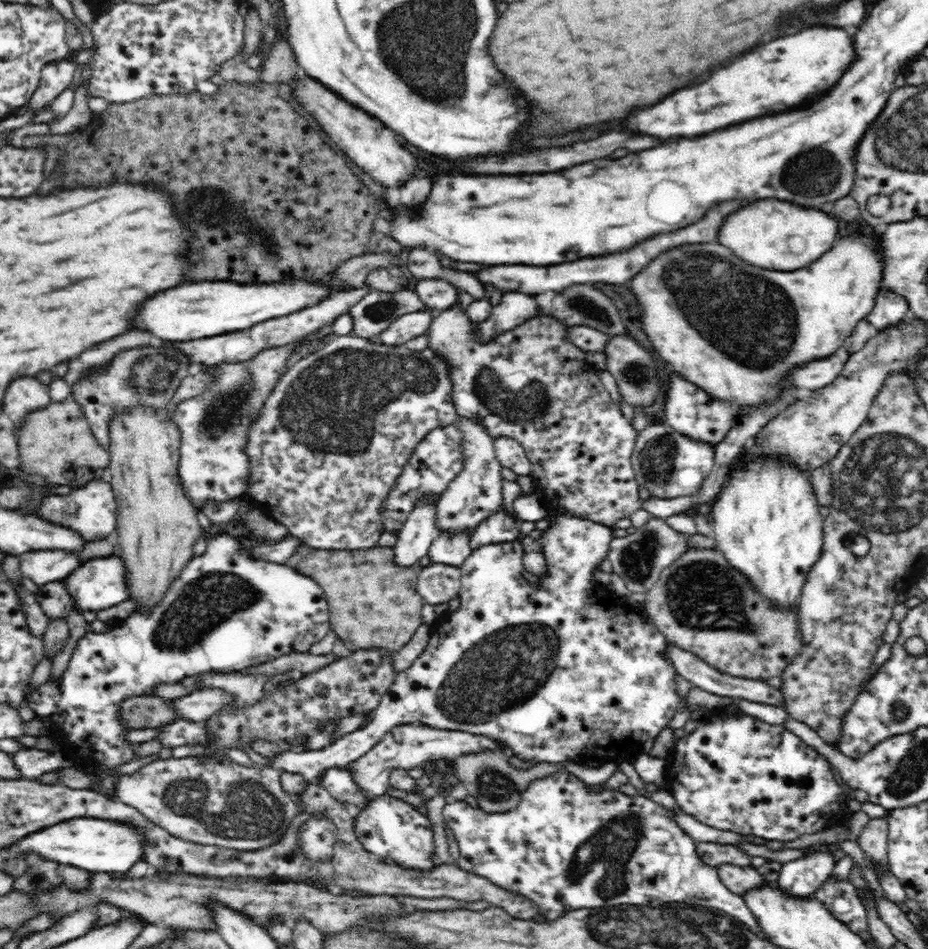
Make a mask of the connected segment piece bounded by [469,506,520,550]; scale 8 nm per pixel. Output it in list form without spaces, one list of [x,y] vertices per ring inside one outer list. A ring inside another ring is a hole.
[[[502,506],[498,512],[482,520],[469,538],[470,548],[478,550],[488,544],[506,543],[518,539],[520,525],[516,525],[514,516],[508,514]]]

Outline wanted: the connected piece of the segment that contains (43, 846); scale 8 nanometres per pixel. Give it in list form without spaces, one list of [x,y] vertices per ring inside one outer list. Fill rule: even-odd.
[[[76,818],[58,822],[38,832],[22,836],[9,849],[14,854],[34,852],[44,860],[52,860],[66,866],[76,866],[88,872],[128,872],[134,862],[142,858],[138,852],[138,832],[126,824],[114,824],[110,820]]]

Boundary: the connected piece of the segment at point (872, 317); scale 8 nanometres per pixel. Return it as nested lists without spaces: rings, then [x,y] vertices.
[[[881,287],[876,295],[873,309],[868,313],[866,320],[870,321],[876,330],[880,330],[897,323],[903,316],[906,316],[908,311],[909,304],[903,296]]]

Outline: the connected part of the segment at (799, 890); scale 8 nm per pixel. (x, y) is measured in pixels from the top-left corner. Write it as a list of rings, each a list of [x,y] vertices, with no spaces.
[[[814,844],[810,854],[782,865],[778,879],[774,882],[775,886],[782,892],[798,898],[812,897],[822,883],[832,876],[835,862],[832,851],[828,849],[828,844]]]

